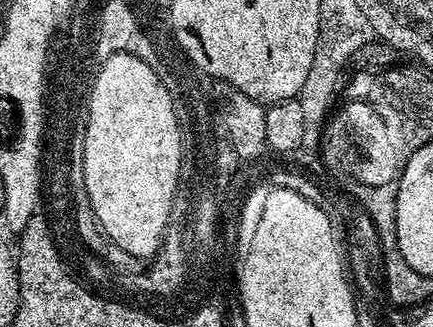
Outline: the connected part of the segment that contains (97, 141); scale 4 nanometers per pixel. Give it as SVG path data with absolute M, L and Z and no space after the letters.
M115 51L112 53L115 54L100 69L98 66L97 72L94 74L89 86L90 101L87 104L88 123L84 139L83 188L88 191L88 199L91 201L91 212L99 220L99 228L103 230L103 233L109 235L109 239L113 239L113 243L117 243L117 247L121 251L125 251L128 258L147 257L147 259L151 259L155 257L163 246L167 224L170 223L170 208L173 207L174 193L178 191L181 180L181 169L177 165L177 138L175 137L175 124L179 122L179 118L172 119L169 116L169 111L172 108L169 91L165 91L161 79L157 79L157 75L142 59L126 51Z

